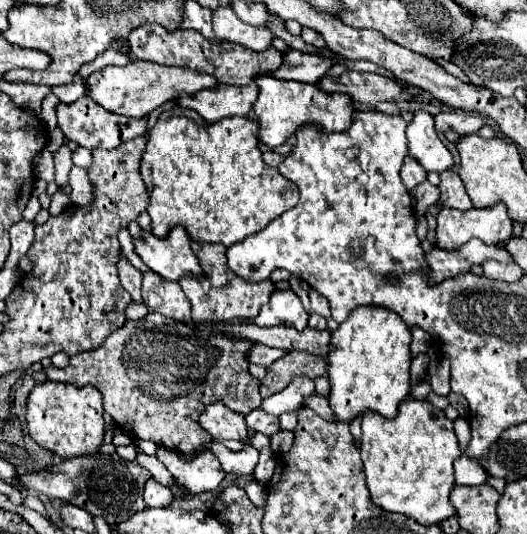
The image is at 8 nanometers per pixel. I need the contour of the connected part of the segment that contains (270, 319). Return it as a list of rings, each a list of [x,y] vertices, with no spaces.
[[[274,290],[268,304],[260,308],[260,314],[252,320],[232,320],[232,324],[252,322],[256,326],[294,326],[304,330],[308,326],[308,314],[302,308],[300,298],[292,290]]]

